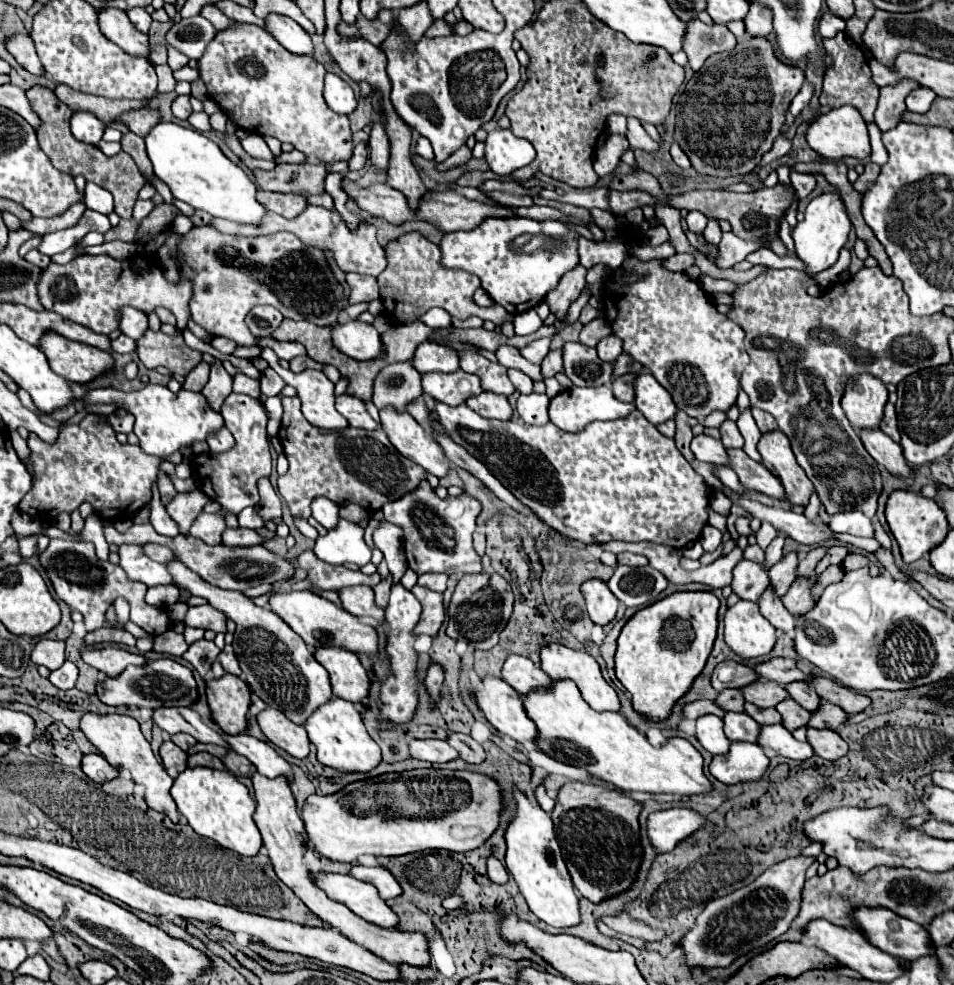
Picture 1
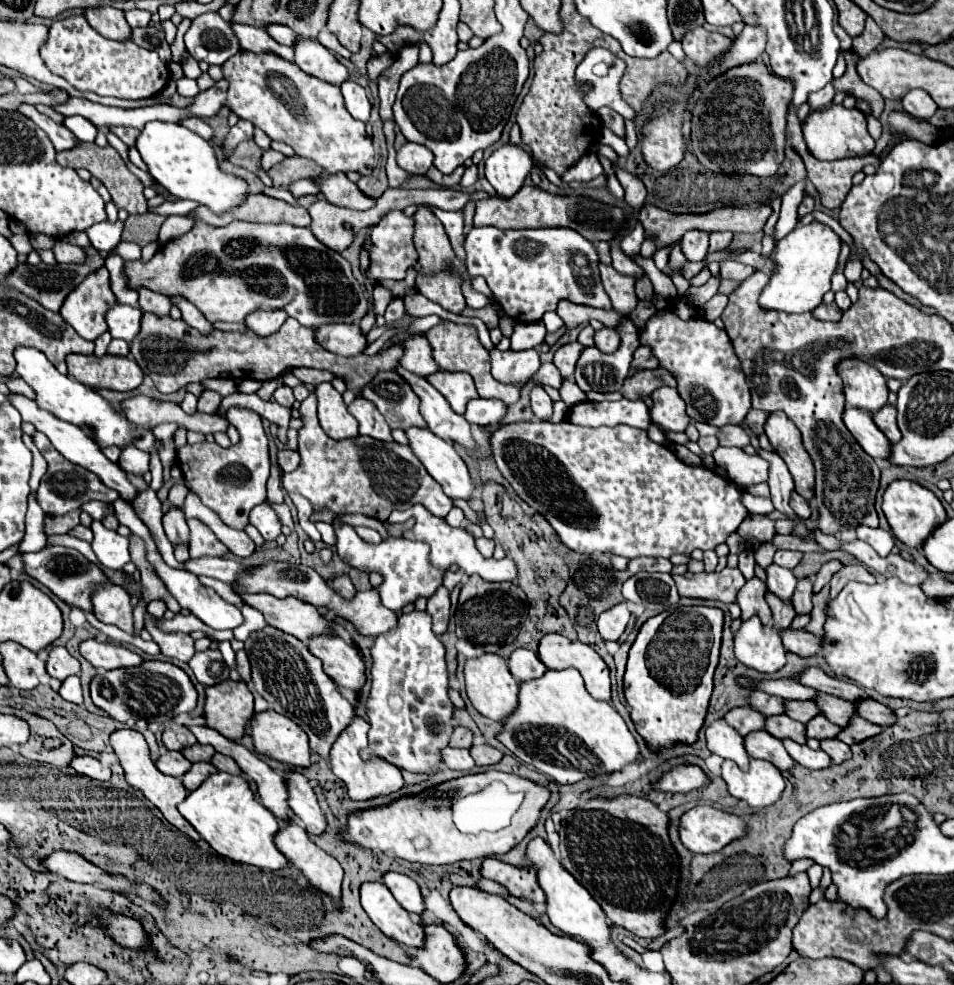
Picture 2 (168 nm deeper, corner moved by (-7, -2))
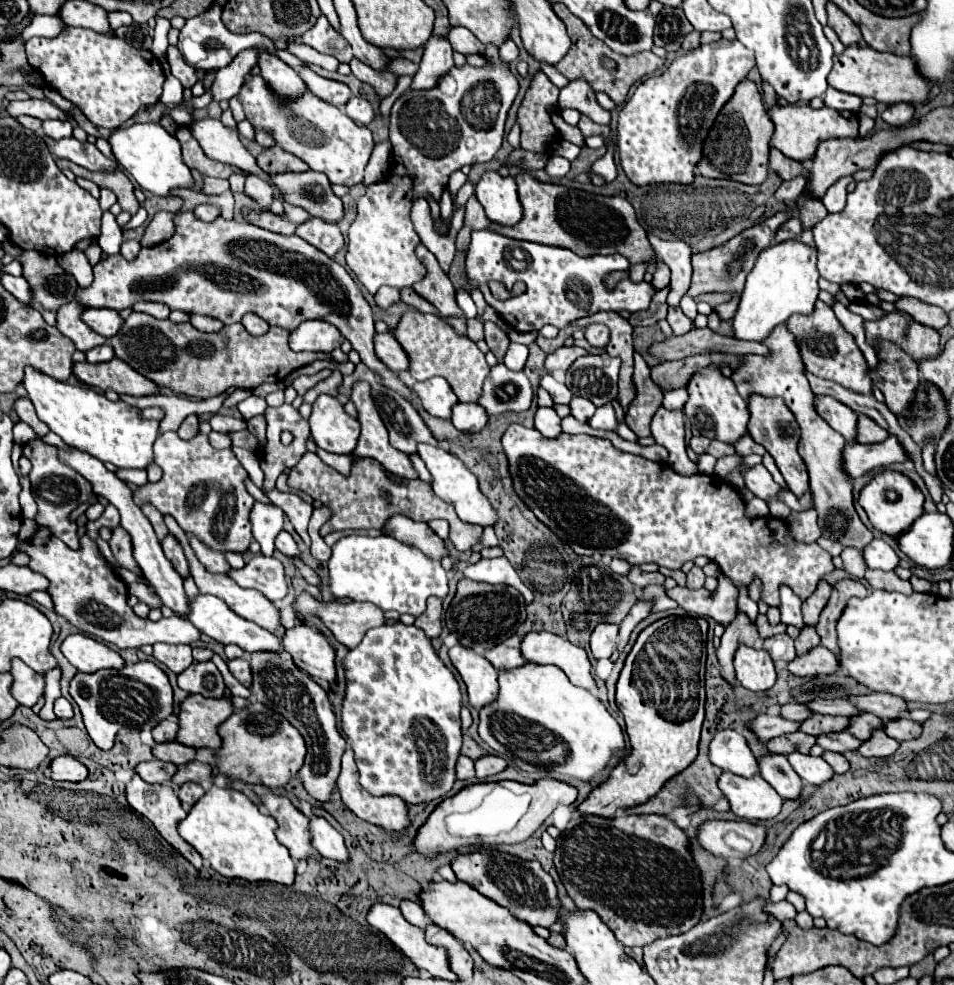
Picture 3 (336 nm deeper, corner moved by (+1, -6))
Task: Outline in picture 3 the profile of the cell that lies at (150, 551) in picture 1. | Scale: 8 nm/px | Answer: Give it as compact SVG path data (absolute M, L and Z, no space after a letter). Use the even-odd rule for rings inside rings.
M255 555L243 569L233 569L229 577L239 583L239 587L261 591L269 601L285 599L289 593L283 565L275 557Z

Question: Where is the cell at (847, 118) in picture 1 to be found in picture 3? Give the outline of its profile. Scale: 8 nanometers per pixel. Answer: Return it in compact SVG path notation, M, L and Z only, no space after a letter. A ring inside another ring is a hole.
M775 105L767 113L775 125L769 145L779 149L783 155L787 155L789 159L795 159L795 161L813 159L813 153L815 153L819 141L833 139L833 137L837 137L837 139L859 137L859 121L857 121L857 115L853 115L853 113L841 113L841 111L827 109L827 107L813 109L807 105L785 105L785 107Z

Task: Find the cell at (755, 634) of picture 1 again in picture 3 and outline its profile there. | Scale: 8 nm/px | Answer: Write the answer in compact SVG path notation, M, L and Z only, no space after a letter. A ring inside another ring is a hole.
M739 647L735 653L737 681L749 691L767 691L775 685L777 673L767 651Z

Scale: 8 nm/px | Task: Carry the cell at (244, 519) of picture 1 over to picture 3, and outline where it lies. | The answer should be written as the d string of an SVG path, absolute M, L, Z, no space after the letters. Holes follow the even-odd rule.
M255 501L251 509L251 525L253 525L253 537L261 545L261 553L271 557L275 551L275 537L283 529L285 513L281 507L273 503L259 503Z

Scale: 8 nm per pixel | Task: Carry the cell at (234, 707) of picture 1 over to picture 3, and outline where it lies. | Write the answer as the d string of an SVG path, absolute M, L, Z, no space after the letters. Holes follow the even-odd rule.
M189 695L179 707L179 731L177 743L195 749L221 747L217 727L233 713L231 699L205 699L201 695Z

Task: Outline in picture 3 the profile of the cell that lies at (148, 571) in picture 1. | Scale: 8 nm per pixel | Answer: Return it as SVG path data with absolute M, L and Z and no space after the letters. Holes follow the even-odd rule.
M197 595L195 601L191 601L191 613L189 613L189 621L203 631L205 635L209 635L211 639L215 639L221 645L237 645L241 647L245 653L257 653L257 651L271 651L271 653L281 653L281 645L279 639L271 633L265 631L261 627L257 627L255 623L237 617L221 599L213 597L213 595Z

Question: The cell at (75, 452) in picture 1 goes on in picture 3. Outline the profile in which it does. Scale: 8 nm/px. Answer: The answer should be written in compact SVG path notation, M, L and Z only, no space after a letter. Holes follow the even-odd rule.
M33 439L33 441L25 443L23 445L23 455L33 465L33 471L31 471L31 491L33 491L35 503L37 503L37 515L35 515L37 525L49 529L51 535L59 537L67 547L79 549L77 525L73 525L69 515L79 505L97 501L93 489L89 487L89 483L87 483L87 479L83 475L77 475L77 471L73 471L71 467L65 467L65 463L61 463L55 447L43 443L41 439Z

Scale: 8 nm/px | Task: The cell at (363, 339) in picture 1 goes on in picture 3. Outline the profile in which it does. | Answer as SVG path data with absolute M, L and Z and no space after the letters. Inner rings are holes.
M305 321L297 331L289 333L289 347L293 351L321 351L329 353L337 349L341 343L341 333L337 333L337 327L325 323L325 321Z

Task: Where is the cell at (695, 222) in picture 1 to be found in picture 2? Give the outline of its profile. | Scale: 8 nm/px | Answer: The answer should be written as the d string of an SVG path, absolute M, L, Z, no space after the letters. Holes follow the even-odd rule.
M687 231L681 241L683 241L681 247L687 261L701 261L707 255L709 235L705 235L703 231Z

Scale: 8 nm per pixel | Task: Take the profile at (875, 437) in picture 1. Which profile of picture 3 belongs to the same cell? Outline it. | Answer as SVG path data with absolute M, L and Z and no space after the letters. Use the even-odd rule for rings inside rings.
M827 395L815 397L815 411L835 429L839 431L849 443L855 441L855 427L857 427L857 413L849 407L841 405L837 399L829 399Z

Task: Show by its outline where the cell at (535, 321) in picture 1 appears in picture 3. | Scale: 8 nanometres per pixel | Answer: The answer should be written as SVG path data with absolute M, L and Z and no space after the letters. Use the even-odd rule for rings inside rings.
M511 343L509 345L509 351L503 359L503 363L511 369L511 371L521 371L525 367L525 361L527 361L527 347L525 345L519 345L519 343Z

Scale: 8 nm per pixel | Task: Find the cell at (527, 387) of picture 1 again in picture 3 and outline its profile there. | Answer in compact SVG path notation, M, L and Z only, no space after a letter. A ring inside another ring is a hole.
M547 407L537 409L537 413L535 413L535 429L541 431L549 439L555 439L557 435L563 433L559 415L553 409L547 409Z

